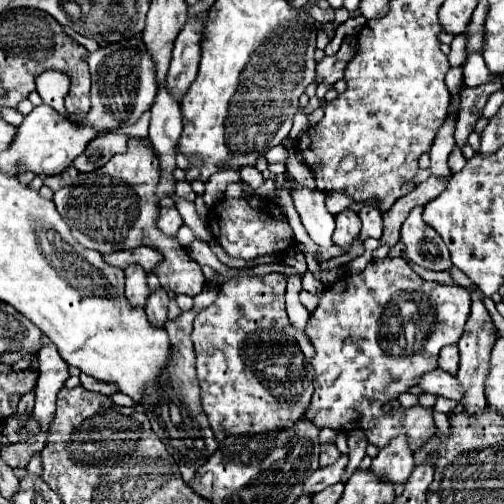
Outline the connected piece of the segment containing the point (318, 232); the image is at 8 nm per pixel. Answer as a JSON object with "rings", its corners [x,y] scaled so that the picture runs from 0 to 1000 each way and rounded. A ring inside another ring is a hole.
{"rings":[[[599,365],[579,373],[579,397],[595,425],[595,437],[615,464],[615,472],[643,492],[659,488],[659,460],[663,460],[663,429],[647,417],[647,385],[631,377],[615,377]]]}

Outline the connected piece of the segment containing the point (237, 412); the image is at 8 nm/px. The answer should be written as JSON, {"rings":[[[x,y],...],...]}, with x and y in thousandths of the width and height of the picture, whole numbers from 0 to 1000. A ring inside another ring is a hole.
{"rings":[[[532,544],[520,552],[460,552],[437,567],[429,599],[393,623],[381,659],[389,738],[401,774],[401,806],[425,857],[440,853],[448,865],[476,865],[567,853],[579,849],[615,806],[615,790],[623,782],[623,738],[615,726],[623,690],[615,687],[611,667],[575,643],[563,607],[563,583],[563,544]]]}

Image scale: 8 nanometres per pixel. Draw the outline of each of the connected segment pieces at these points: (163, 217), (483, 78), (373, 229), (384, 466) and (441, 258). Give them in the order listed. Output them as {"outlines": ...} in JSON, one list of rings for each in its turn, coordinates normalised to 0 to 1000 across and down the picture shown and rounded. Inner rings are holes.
{"outlines":[[[[341,409],[341,413],[321,413],[321,417],[317,417],[313,448],[317,448],[317,456],[321,456],[325,464],[349,468],[349,460],[353,460],[353,452],[357,452],[361,444],[365,444],[365,440],[361,440],[361,429],[357,429],[357,421],[349,417],[349,409]]],[[[937,107],[925,127],[921,127],[921,167],[929,175],[948,175],[956,167],[968,167],[984,155],[984,147],[976,147],[964,127],[956,107]]],[[[722,409],[710,421],[714,437],[718,437],[718,460],[714,460],[714,476],[726,472],[754,472],[758,464],[758,421],[746,409]]],[[[802,865],[782,869],[750,905],[738,913],[734,933],[758,952],[778,960],[802,960],[821,929],[821,901],[810,893]]],[[[837,409],[810,425],[806,440],[798,444],[794,476],[802,484],[798,512],[806,520],[821,520],[861,540],[889,536],[897,528],[881,476],[837,437]]]]}

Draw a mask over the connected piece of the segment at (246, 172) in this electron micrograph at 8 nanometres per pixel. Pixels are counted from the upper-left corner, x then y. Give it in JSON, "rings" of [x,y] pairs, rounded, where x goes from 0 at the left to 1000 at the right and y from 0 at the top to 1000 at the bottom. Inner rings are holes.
{"rings":[[[484,329],[484,333],[476,337],[476,357],[480,357],[480,361],[488,361],[492,369],[500,369],[504,377],[524,361],[520,345],[516,345],[504,329]]]}

